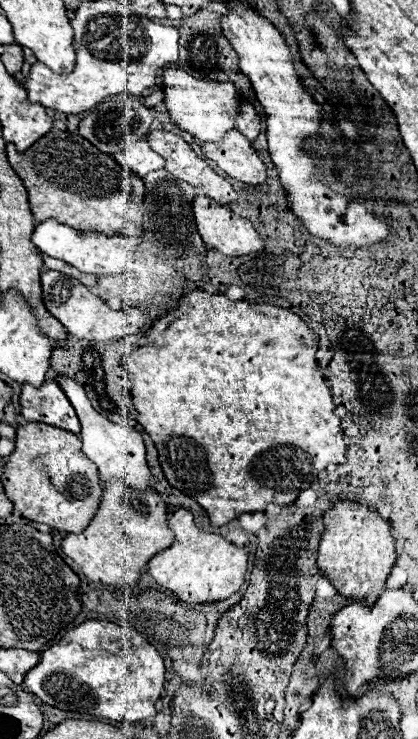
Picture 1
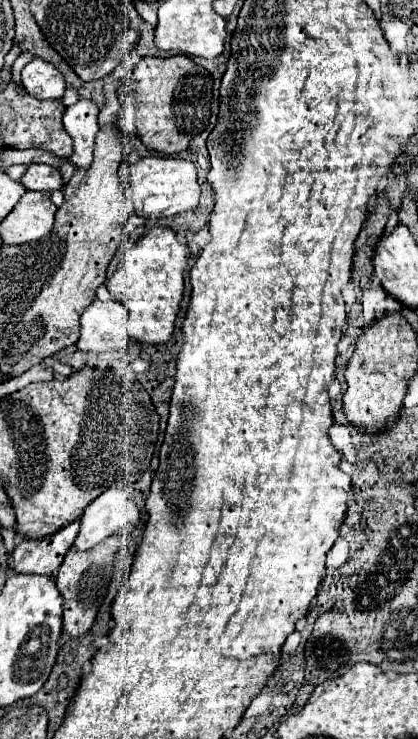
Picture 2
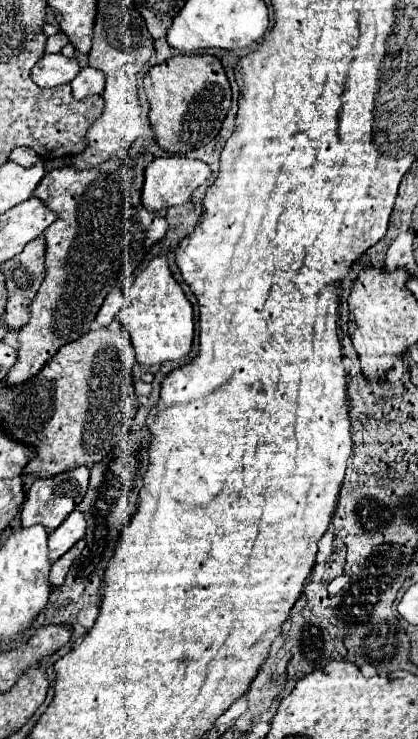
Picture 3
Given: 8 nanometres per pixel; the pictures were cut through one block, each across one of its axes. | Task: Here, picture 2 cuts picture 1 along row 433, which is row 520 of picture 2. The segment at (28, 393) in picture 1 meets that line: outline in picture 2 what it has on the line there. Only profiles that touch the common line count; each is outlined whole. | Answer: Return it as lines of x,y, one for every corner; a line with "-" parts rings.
74,520
50,534
50,538
24,538
12,552
14,570
24,574
56,574
64,554
78,536
78,526
80,520

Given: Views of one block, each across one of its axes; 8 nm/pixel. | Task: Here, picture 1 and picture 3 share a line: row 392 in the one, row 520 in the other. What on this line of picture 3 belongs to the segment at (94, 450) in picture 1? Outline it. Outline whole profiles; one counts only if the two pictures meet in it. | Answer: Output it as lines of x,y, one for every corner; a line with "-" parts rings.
74,510
58,530
50,532
48,548
50,548
50,562
56,562
62,554
66,554
86,532
86,520
80,510

